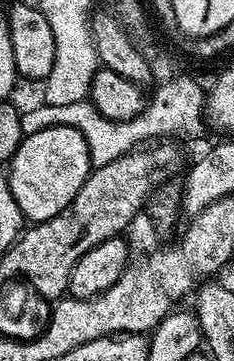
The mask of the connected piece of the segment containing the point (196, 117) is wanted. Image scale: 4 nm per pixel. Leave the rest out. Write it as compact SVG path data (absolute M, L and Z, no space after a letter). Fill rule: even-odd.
M181 72L168 81L160 83L155 89L157 90L153 98L150 97L143 110L127 123L109 120L88 99L84 99L75 104L60 106L41 102L29 110L24 109L21 112L21 130L24 137L27 137L34 132L44 131L45 128L59 126L77 128L85 138L93 168L105 167L113 160L119 159L121 155L130 153L135 147L158 138L201 139L205 134L205 128L207 129L205 88L203 90L193 77Z

